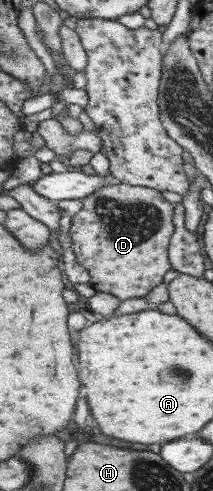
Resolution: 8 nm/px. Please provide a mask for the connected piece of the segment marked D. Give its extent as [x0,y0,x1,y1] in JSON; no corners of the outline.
[70,183,177,301]

